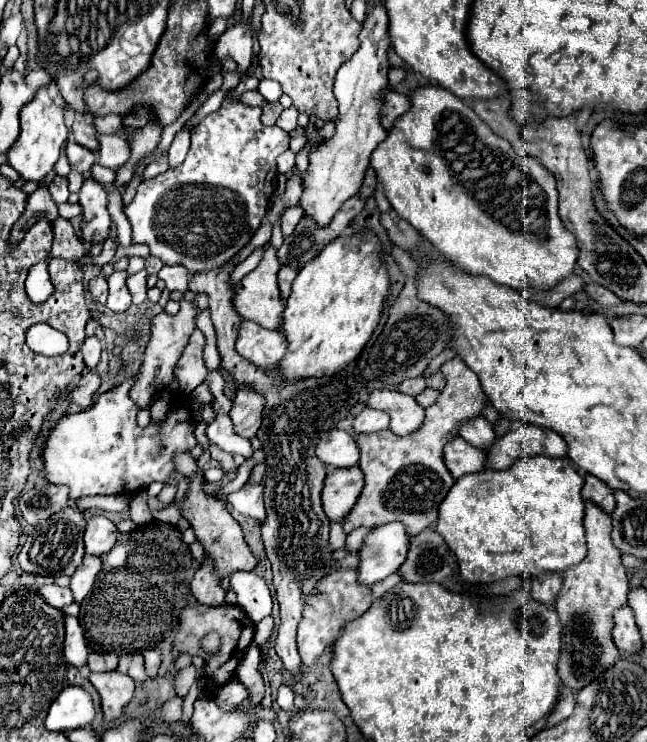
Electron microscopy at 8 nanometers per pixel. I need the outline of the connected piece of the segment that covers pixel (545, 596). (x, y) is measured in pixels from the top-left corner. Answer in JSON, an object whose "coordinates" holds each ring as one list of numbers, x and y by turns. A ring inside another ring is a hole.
{"coordinates":[[545,574,545,576,537,576,533,578,533,590,531,590,531,596,537,600,537,602,543,602,543,604,555,604,559,592,561,592,561,584,563,584,563,578,559,574]]}

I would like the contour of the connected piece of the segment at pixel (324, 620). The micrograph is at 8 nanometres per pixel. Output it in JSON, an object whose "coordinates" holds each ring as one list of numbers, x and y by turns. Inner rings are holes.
{"coordinates":[[345,568,345,570,335,570,329,576,325,576,317,588,317,592,307,598,305,604,305,614,297,630,297,646,303,658,303,664,307,668,315,666,317,660,323,656,325,648,331,648,337,638,341,636,345,624,351,620,359,618,369,606,371,606,371,586,357,584,357,570,355,568]]}

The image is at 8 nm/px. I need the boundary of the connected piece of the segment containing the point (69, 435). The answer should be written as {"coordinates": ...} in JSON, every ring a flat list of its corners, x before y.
{"coordinates":[[137,376,125,378,119,386,101,394,89,410,63,416,51,430,43,450,47,480,67,484,73,500,97,494,133,494,151,482,167,484,177,474,175,454,197,446,189,396,181,396,163,420,151,420,145,428,137,426,135,414,139,410,129,398,135,382]]}

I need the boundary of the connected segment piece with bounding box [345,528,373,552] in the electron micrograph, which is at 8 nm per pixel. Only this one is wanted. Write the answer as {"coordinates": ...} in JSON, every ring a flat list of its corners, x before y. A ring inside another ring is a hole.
{"coordinates":[[355,528,355,530,347,536,347,544,345,544,347,552,357,552,357,550,361,548,361,544,365,542,365,536,367,536,371,530,373,530,373,528]]}

